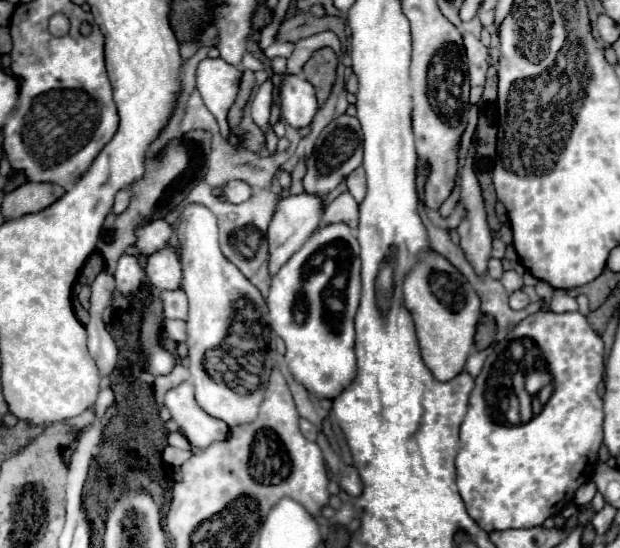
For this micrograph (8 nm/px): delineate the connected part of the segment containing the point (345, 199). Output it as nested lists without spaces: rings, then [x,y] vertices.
[[[349,192],[339,194],[335,200],[331,200],[325,206],[321,224],[333,224],[333,222],[345,222],[351,228],[357,228],[359,222],[359,204],[353,200]]]

